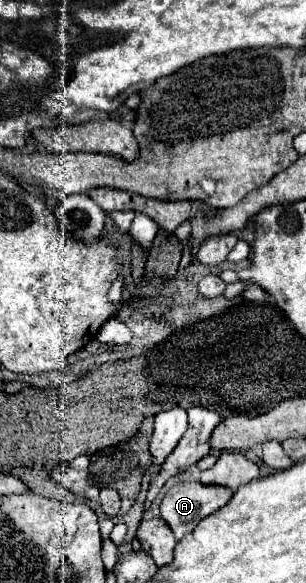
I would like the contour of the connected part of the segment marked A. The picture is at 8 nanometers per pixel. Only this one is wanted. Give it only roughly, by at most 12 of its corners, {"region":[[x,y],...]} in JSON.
{"region":[[181,482],[161,500],[177,540],[231,500],[223,486]]}

